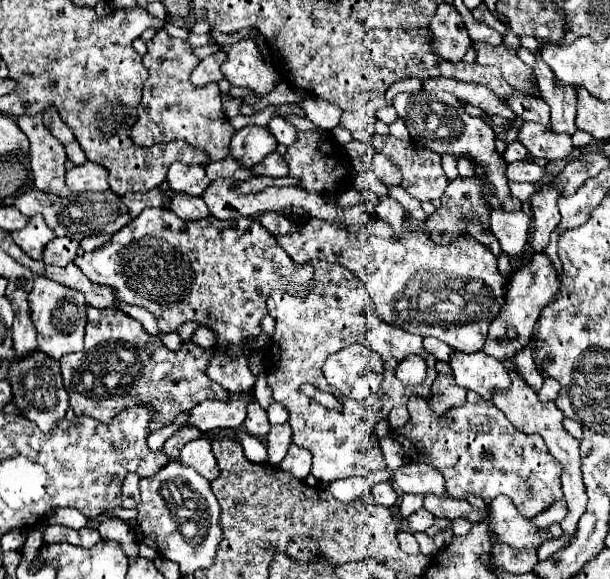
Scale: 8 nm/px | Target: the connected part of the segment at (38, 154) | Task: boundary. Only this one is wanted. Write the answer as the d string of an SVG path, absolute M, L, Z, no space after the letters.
M41 115L19 117L19 127L31 141L31 171L33 177L65 177L65 149L47 131Z

